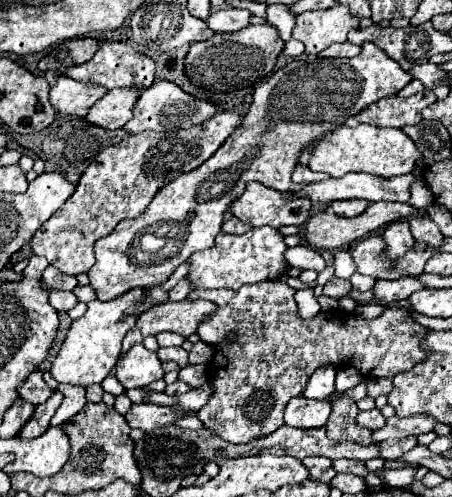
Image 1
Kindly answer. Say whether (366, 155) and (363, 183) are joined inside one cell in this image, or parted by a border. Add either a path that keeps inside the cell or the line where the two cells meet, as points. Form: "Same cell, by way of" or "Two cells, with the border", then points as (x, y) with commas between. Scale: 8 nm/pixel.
Two cells, with the border (330, 177), (342, 178), (348, 173), (366, 172), (375, 176), (392, 178), (393, 176), (412, 172)

